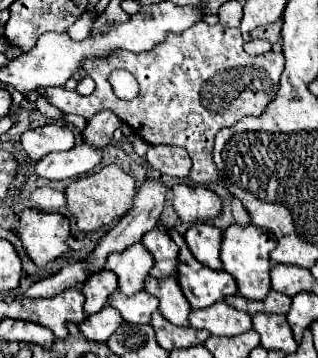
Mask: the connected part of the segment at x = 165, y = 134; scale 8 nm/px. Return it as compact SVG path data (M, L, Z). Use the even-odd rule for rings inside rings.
M195 23L193 27L185 29L183 33L167 33L165 41L157 43L151 51L143 53L131 53L125 49L117 49L109 57L95 57L85 59L83 69L85 73L95 81L95 91L87 97L77 95L75 91L67 91L65 87L47 87L45 95L51 105L55 105L61 113L75 113L85 119L91 119L101 109L111 109L121 121L125 121L135 135L139 135L149 145L175 145L187 149L193 167L189 171L189 181L195 185L203 183L215 183L219 181L219 171L211 159L213 149L213 137L219 129L235 125L245 115L259 115L267 107L267 103L275 97L275 89L279 85L279 77L283 71L285 59L281 53L269 51L263 55L249 55L243 49L243 39L239 29L223 27L223 25L207 25L207 23ZM115 69L129 71L139 81L139 95L131 101L119 99L109 83L109 73Z

